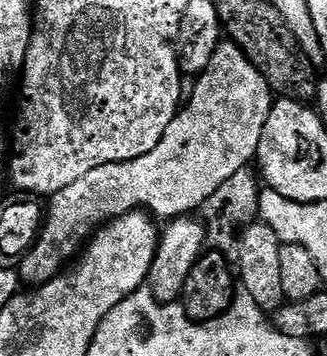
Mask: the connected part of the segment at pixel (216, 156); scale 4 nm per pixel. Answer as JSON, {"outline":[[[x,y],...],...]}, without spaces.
{"outline":[[[222,42],[216,54],[212,54],[212,62],[197,80],[194,93],[191,96],[189,93],[188,99],[172,118],[168,130],[164,130],[164,138],[156,142],[156,150],[140,158],[96,166],[96,170],[88,170],[80,182],[72,182],[72,186],[64,186],[64,190],[49,197],[44,208],[42,233],[38,235],[33,248],[18,262],[16,271],[23,285],[41,286],[57,278],[108,220],[139,210],[145,210],[155,217],[163,216],[166,222],[197,213],[208,198],[212,198],[212,194],[216,194],[216,190],[220,190],[220,186],[224,186],[224,182],[236,174],[236,170],[247,167],[257,157],[260,138],[272,107],[272,93],[260,70],[252,66],[249,58],[233,42]]]}

